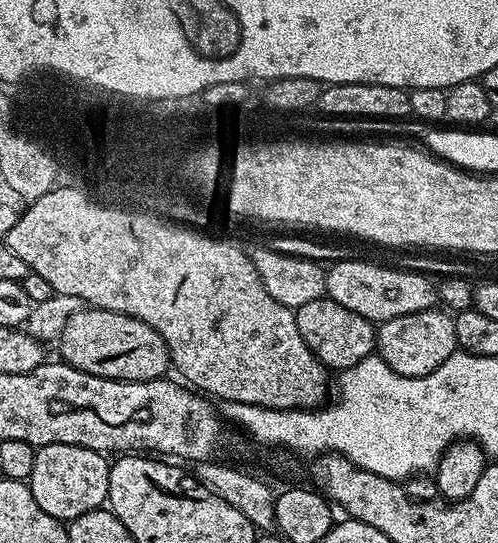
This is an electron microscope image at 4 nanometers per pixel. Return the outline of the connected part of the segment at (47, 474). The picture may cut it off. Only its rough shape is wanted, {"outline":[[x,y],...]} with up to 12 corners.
{"outline":[[37,449],[27,483],[39,510],[68,522],[108,501],[95,450]]}

